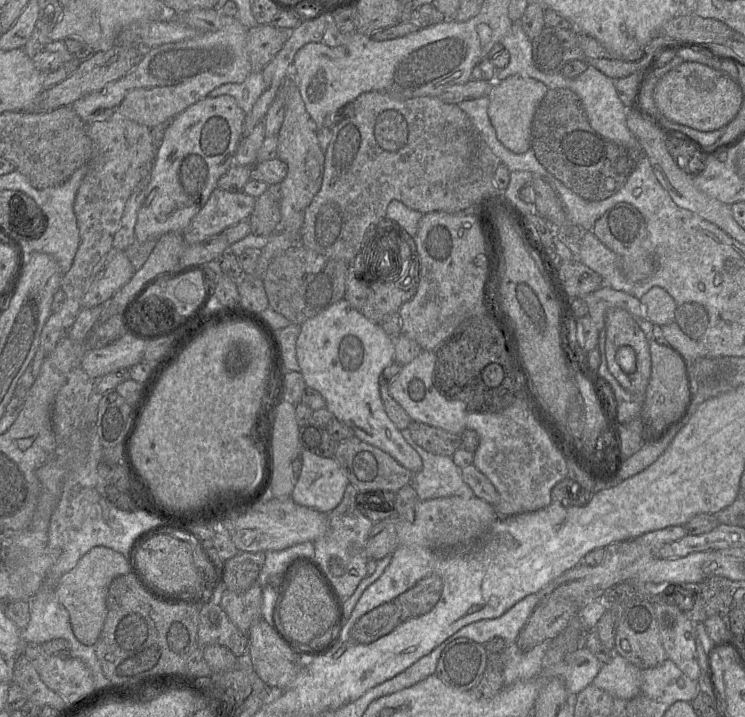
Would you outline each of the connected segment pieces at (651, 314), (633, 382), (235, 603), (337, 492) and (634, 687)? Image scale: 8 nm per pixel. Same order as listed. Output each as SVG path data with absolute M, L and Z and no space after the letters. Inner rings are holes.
M654 286L640 299L642 309L648 320L657 326L675 323L677 305L663 288Z
M610 309L605 316L606 359L610 373L623 388L635 396L644 397L651 377L651 355L645 334L625 310Z
M256 581L242 593L226 589L220 606L239 630L247 635L252 624L261 619L262 587Z
M302 448L302 469L291 493L298 505L328 514L341 502L350 483L334 457L321 457Z
M615 654L609 663L602 665L592 684L617 698L629 700L641 692L642 670Z

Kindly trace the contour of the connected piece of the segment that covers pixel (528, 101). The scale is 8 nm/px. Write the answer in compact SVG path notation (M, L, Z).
M520 75L509 76L493 83L488 95L488 116L497 139L511 152L522 154L530 149L533 117L548 90L544 83Z

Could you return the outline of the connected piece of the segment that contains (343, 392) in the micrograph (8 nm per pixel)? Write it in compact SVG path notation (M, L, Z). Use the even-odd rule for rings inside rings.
M345 298L302 323L296 341L297 361L305 384L323 396L326 408L334 417L349 426L360 440L381 449L404 468L417 473L422 469L422 459L388 417L379 390L379 377L382 371L394 361L394 351L395 340L385 333L381 324L366 318Z

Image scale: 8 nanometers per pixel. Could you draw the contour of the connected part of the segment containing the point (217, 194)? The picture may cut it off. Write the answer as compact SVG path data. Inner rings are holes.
M216 187L206 204L182 232L186 244L203 242L243 220L248 220L255 199L244 191L229 192Z

